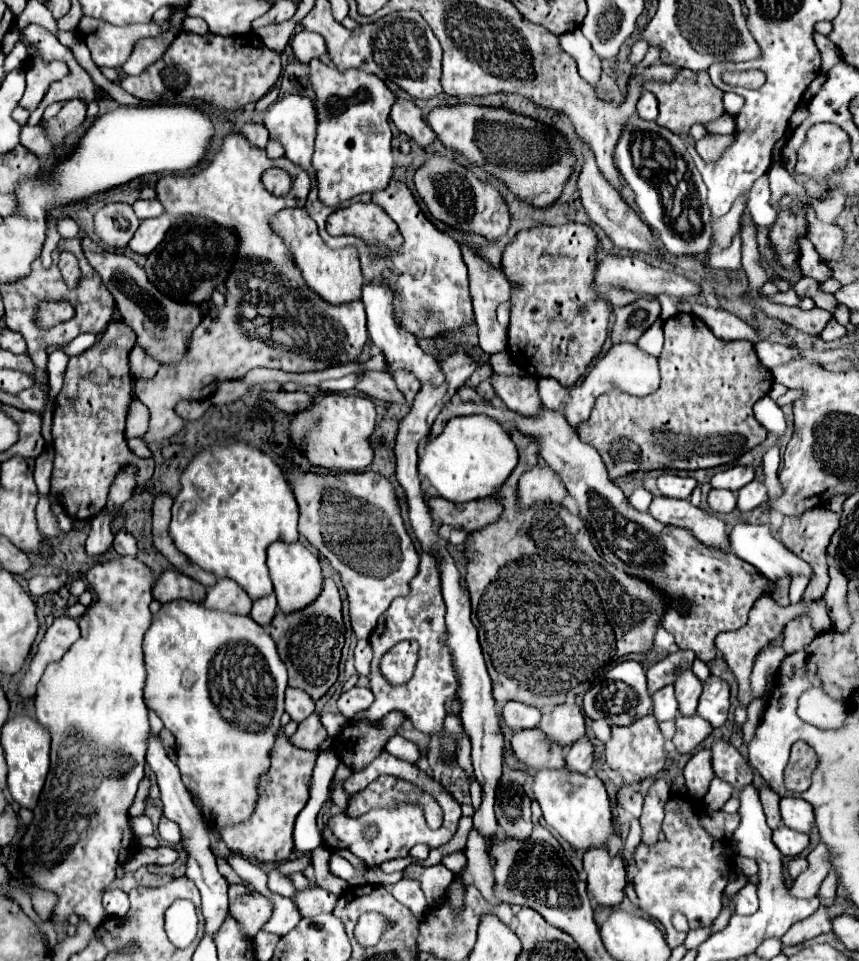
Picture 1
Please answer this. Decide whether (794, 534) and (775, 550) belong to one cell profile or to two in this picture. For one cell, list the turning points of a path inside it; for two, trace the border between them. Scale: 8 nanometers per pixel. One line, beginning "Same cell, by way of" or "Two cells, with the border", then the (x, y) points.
Two cells, with the border (776, 535), (777, 539), (780, 539), (780, 542), (786, 548), (789, 548), (796, 556), (802, 558), (804, 562), (811, 566), (811, 579), (808, 580)

